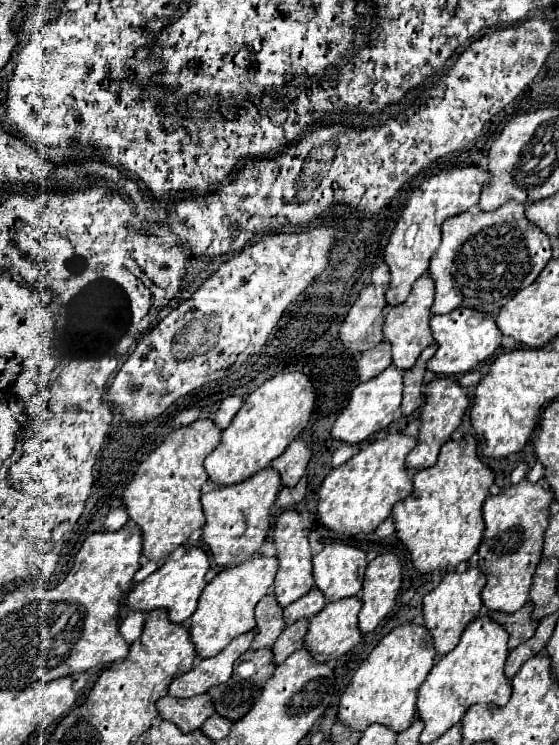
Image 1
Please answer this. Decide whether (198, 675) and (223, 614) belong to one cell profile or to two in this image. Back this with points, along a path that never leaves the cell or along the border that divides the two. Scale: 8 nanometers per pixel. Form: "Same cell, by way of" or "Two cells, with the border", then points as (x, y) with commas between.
Two cells, with the border (198, 659), (215, 657), (236, 637), (255, 630)

